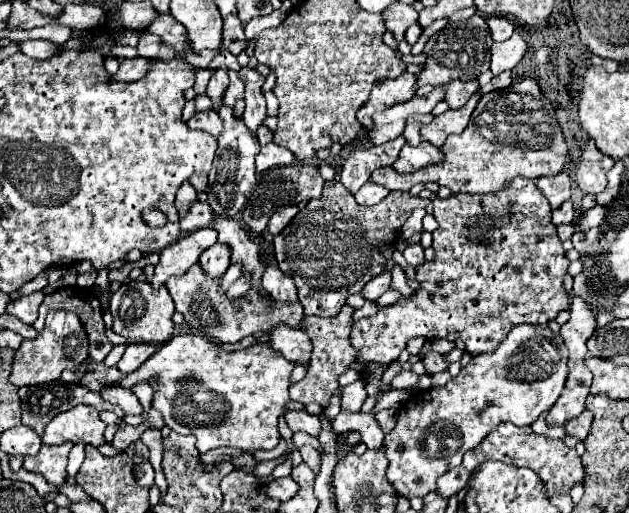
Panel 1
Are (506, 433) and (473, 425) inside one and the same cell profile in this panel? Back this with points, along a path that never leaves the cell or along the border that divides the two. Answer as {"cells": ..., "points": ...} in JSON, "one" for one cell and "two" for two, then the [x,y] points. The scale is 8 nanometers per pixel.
{"cells":"two","points":[[478,447],[488,436],[488,433],[496,430],[496,427],[499,427],[502,423],[512,423],[512,425],[516,425],[519,428],[525,426]]}

